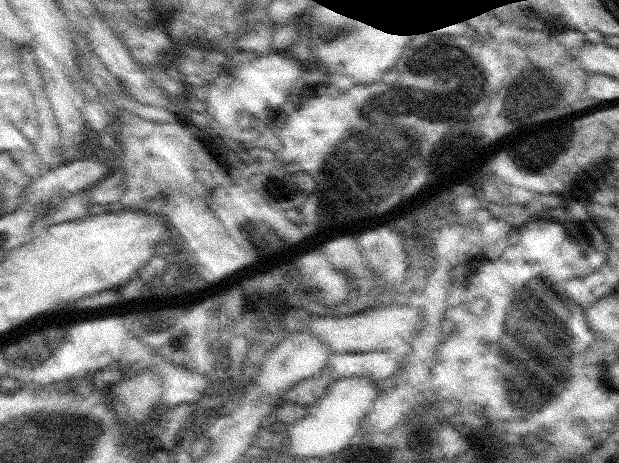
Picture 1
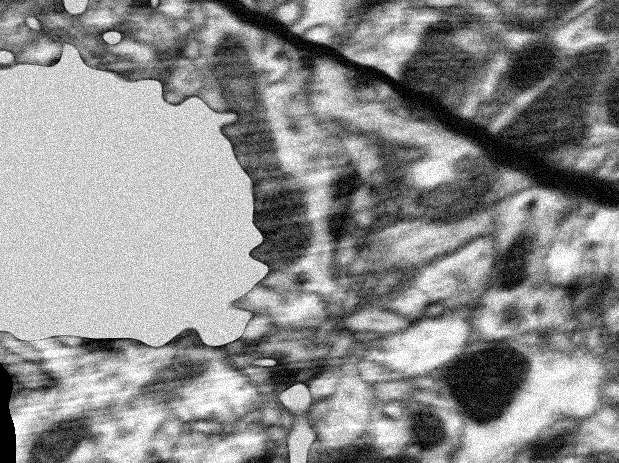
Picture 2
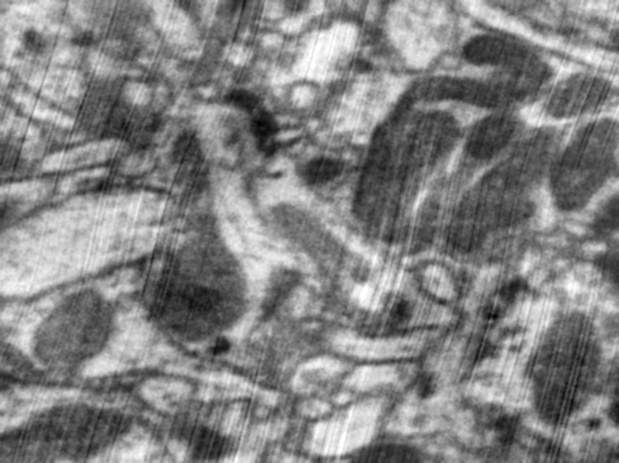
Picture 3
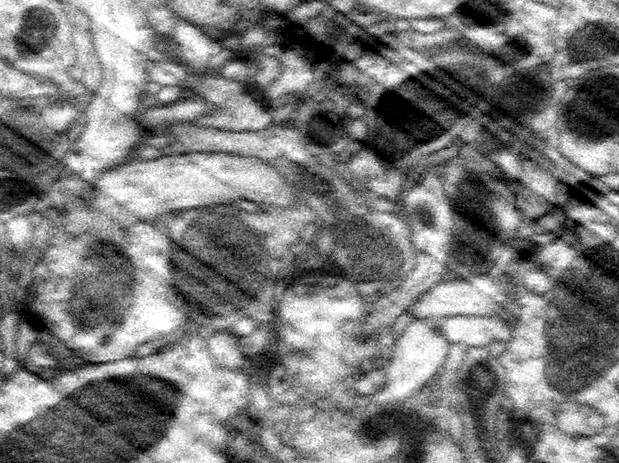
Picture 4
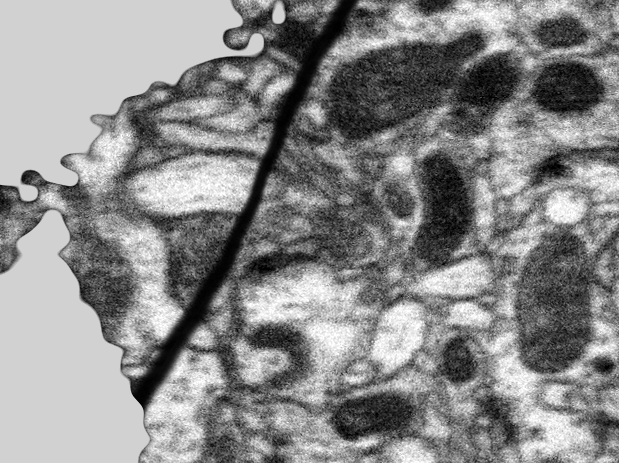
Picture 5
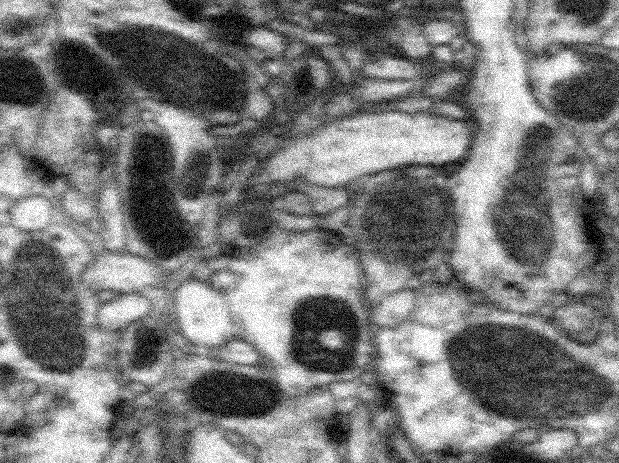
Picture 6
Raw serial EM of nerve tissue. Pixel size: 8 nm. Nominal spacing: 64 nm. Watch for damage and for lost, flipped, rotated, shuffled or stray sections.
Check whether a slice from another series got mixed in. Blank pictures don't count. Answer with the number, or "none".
none

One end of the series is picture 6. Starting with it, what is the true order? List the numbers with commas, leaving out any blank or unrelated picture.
6, 5, 4, 1, 3, 2

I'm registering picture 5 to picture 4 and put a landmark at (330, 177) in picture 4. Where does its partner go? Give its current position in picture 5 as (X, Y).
(295, 163)

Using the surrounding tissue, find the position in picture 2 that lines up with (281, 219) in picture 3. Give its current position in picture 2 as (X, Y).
(332, 123)

